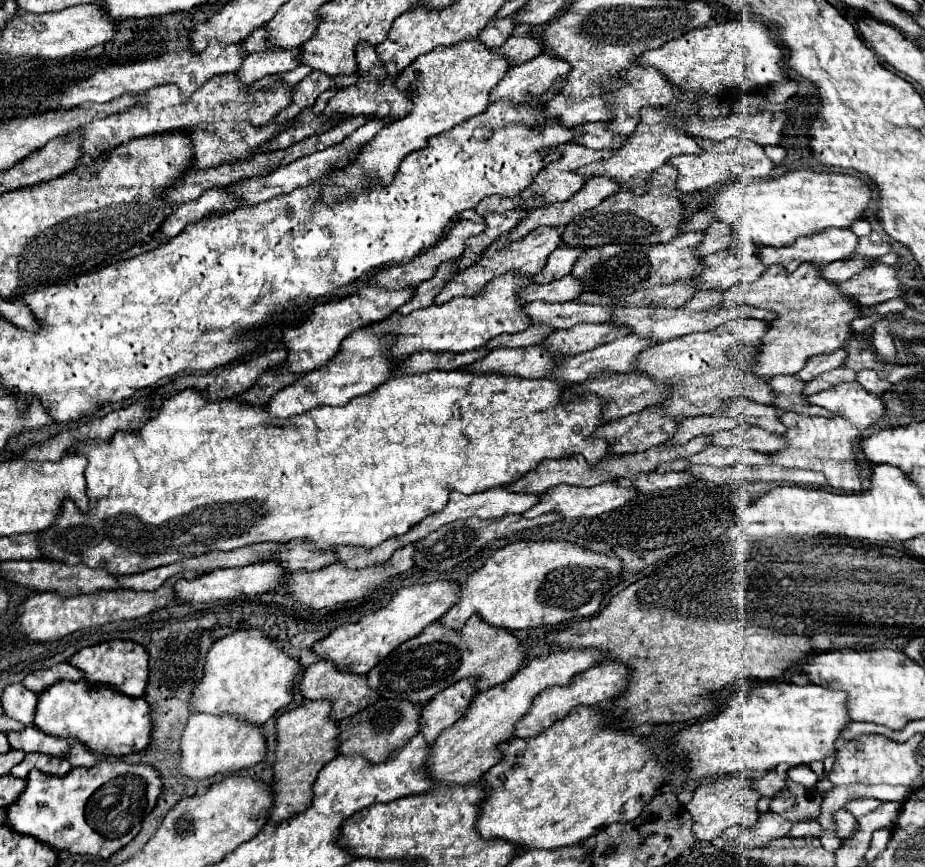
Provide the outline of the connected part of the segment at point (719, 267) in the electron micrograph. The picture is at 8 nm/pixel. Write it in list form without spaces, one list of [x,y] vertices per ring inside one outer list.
[[[753,245],[751,255],[741,255],[741,257],[737,257],[731,249],[723,249],[719,253],[707,255],[703,259],[707,269],[697,277],[697,285],[701,287],[701,281],[703,281],[703,289],[721,291],[741,281],[757,281],[767,267],[763,265],[755,249],[757,245]]]

